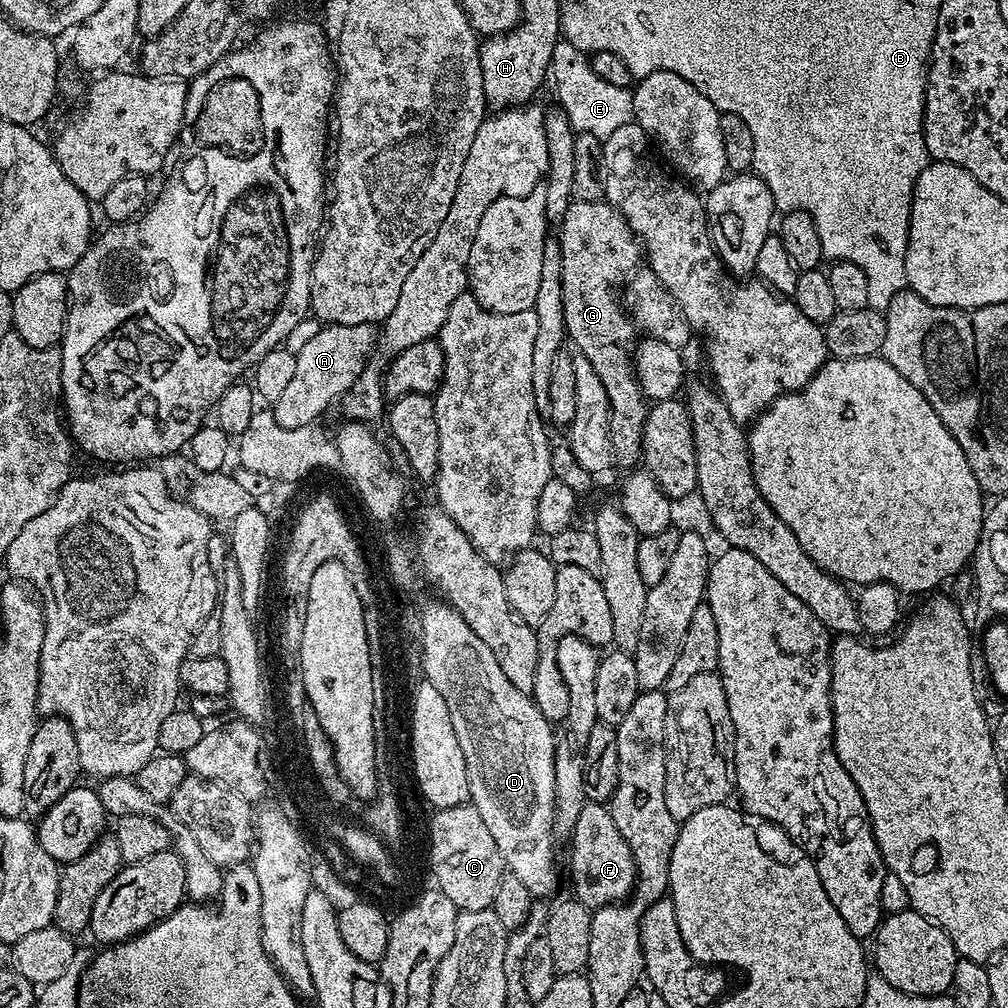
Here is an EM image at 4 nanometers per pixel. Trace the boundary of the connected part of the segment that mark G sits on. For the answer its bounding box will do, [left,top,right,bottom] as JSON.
[558,199,650,460]

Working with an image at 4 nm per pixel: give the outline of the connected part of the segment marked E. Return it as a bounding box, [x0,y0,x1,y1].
[550,41,635,138]

